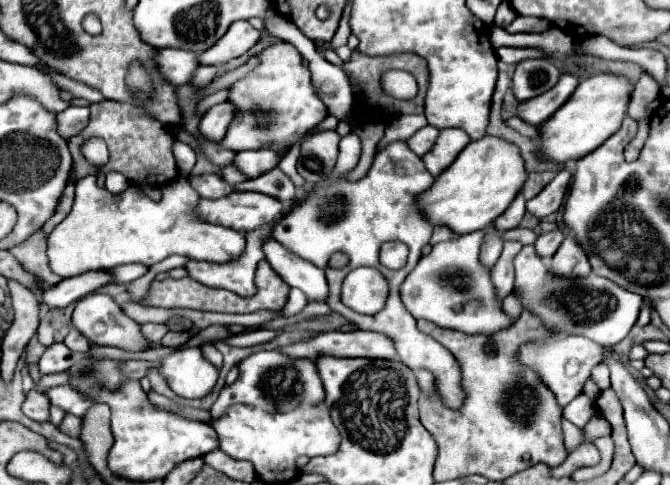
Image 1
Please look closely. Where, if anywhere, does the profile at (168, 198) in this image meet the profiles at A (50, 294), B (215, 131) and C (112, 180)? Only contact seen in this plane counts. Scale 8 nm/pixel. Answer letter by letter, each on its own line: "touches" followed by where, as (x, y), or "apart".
A: touches (82, 274)
B: apart
C: touches (118, 192)

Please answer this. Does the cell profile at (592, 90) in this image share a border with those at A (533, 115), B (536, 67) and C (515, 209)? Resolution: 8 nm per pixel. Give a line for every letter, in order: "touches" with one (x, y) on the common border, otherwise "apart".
A: touches (563, 103)
B: apart
C: apart

